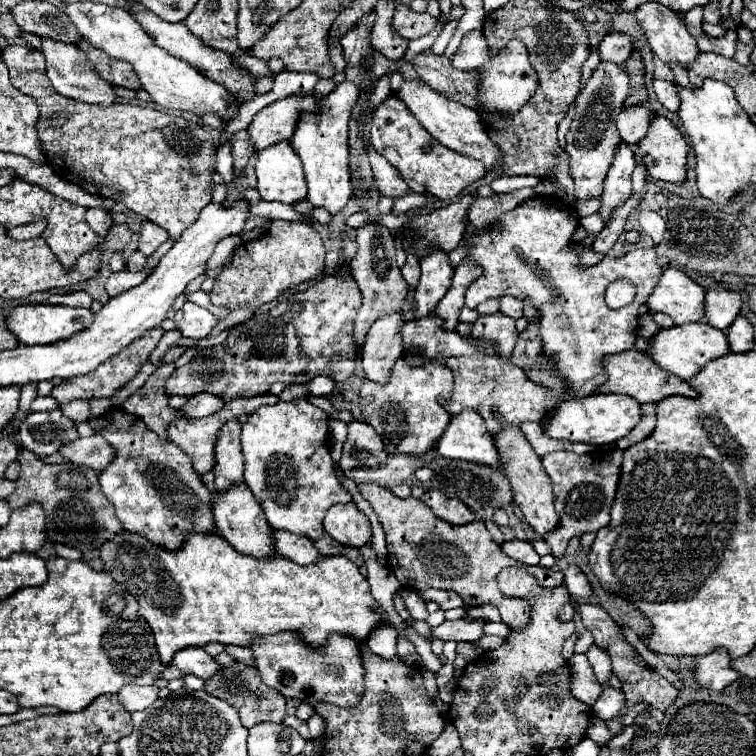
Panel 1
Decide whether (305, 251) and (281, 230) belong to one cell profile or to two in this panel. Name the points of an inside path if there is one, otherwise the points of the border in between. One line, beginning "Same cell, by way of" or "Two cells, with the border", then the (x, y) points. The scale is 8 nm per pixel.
Same cell, by way of (292, 241)

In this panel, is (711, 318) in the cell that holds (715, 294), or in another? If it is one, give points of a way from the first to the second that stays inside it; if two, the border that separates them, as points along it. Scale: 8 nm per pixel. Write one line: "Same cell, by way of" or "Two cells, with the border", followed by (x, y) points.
Same cell, by way of (713, 306)

